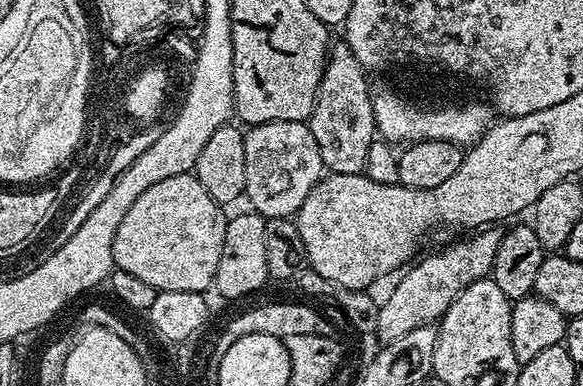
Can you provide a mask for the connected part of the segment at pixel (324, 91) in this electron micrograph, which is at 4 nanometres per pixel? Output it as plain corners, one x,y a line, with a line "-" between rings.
335,41
328,51
316,104
308,119
312,136
320,144
323,167
331,174
361,174
366,169
368,148
376,141
374,99
366,78
368,72
356,60
349,44

